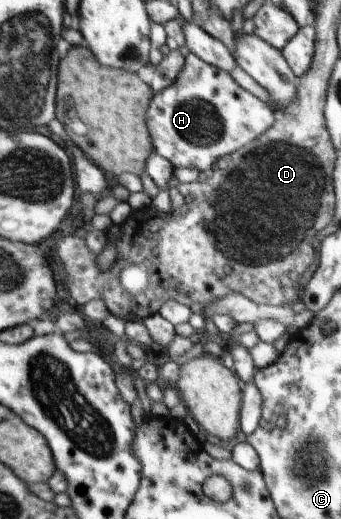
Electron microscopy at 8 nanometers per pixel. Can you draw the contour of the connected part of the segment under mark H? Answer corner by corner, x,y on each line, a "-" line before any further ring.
189,52
175,81
153,94
146,117
154,153
168,159
175,169
192,168
210,173
225,155
272,127
277,114
267,102
240,87
231,73

